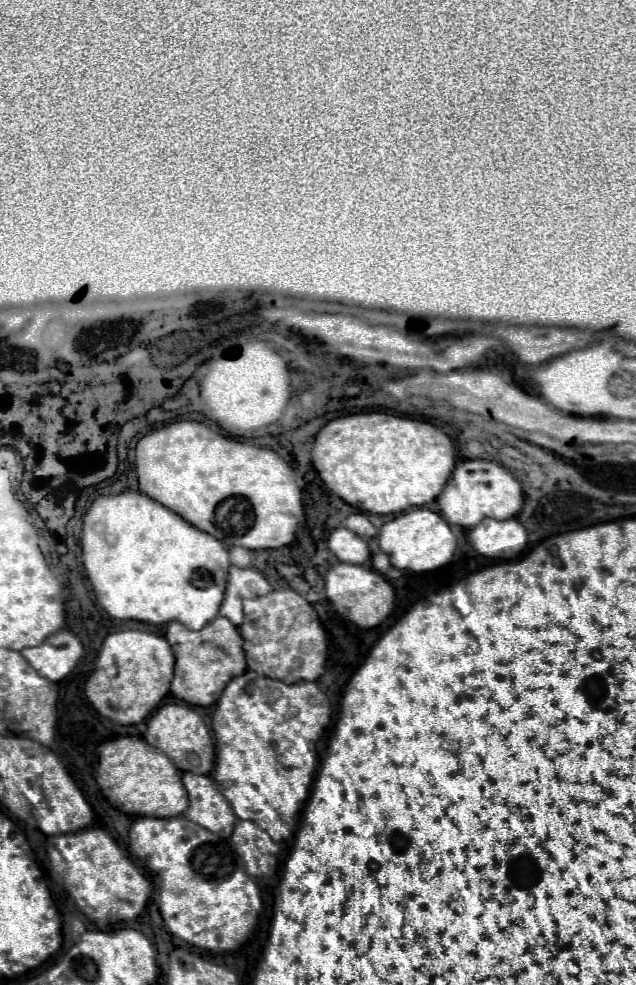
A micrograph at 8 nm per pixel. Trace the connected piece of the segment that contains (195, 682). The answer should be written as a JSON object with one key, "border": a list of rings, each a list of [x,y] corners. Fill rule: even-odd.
{"border":[[[216,617],[202,631],[190,631],[182,623],[172,621],[166,627],[166,639],[176,653],[176,667],[172,679],[172,695],[190,703],[208,707],[216,703],[232,677],[246,671],[246,657],[242,651],[242,637],[238,629],[224,617]]]}

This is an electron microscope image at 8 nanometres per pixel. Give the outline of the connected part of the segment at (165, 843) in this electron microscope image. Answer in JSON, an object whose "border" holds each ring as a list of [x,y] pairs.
{"border":[[[183,813],[170,819],[137,818],[130,827],[130,849],[136,857],[146,859],[145,874],[153,886],[154,901],[166,927],[176,937],[210,953],[234,951],[246,943],[258,921],[263,902],[258,885],[244,867],[238,865],[238,855],[230,841],[188,821]]]}

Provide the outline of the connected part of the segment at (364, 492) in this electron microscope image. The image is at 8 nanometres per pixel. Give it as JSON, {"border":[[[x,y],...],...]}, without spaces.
{"border":[[[374,410],[324,425],[312,447],[312,465],[326,487],[366,513],[396,515],[434,501],[454,469],[454,443],[426,420]]]}

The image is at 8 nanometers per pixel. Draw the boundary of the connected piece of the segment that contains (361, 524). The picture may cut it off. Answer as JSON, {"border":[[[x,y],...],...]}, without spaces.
{"border":[[[354,513],[354,515],[350,515],[344,525],[346,525],[350,531],[354,531],[356,535],[360,535],[360,537],[376,537],[376,535],[378,535],[376,527],[368,521],[368,517],[366,517],[364,513]]]}

